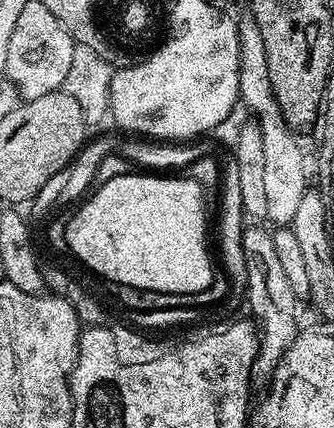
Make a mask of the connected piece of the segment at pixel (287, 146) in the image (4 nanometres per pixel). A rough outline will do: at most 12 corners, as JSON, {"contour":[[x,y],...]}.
{"contour":[[239,26],[240,102],[264,148],[266,218],[288,226],[305,159],[273,95],[261,33]]}

